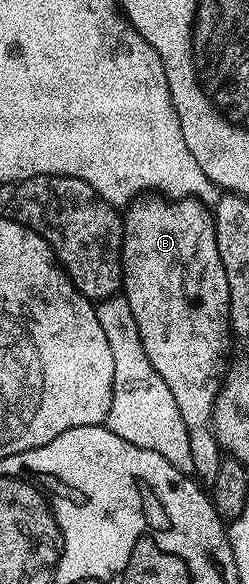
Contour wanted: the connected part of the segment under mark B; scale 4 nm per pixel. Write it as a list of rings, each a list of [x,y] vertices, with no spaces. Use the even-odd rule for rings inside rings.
[[[141,197],[130,203],[124,212],[123,226],[123,294],[127,305],[131,305],[131,313],[135,313],[135,325],[139,325],[143,353],[147,353],[151,369],[155,369],[155,373],[163,377],[167,389],[171,389],[171,397],[175,397],[175,405],[179,405],[183,425],[187,425],[189,430],[192,474],[202,484],[211,485],[219,473],[223,452],[210,427],[217,394],[221,392],[227,364],[230,362],[229,339],[231,340],[227,273],[223,273],[223,261],[219,261],[219,245],[215,241],[212,210],[200,199],[166,201],[161,197]]]

